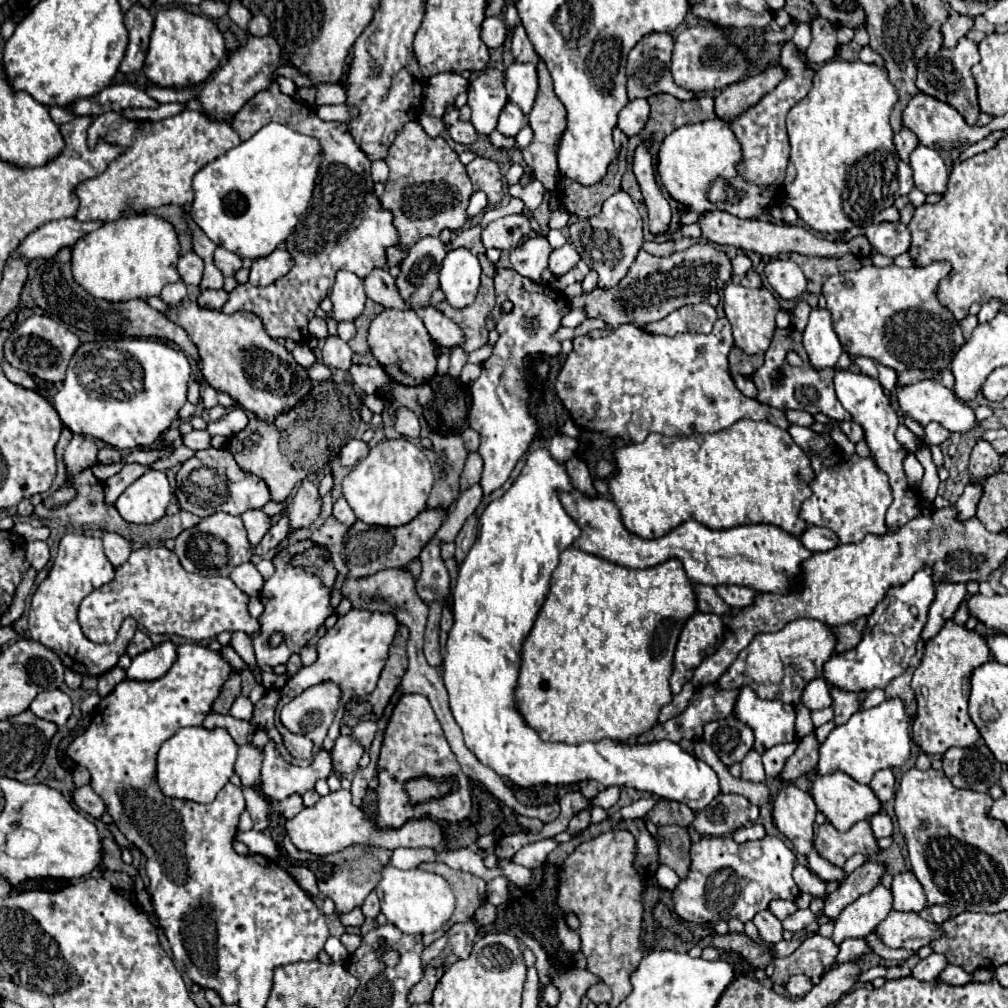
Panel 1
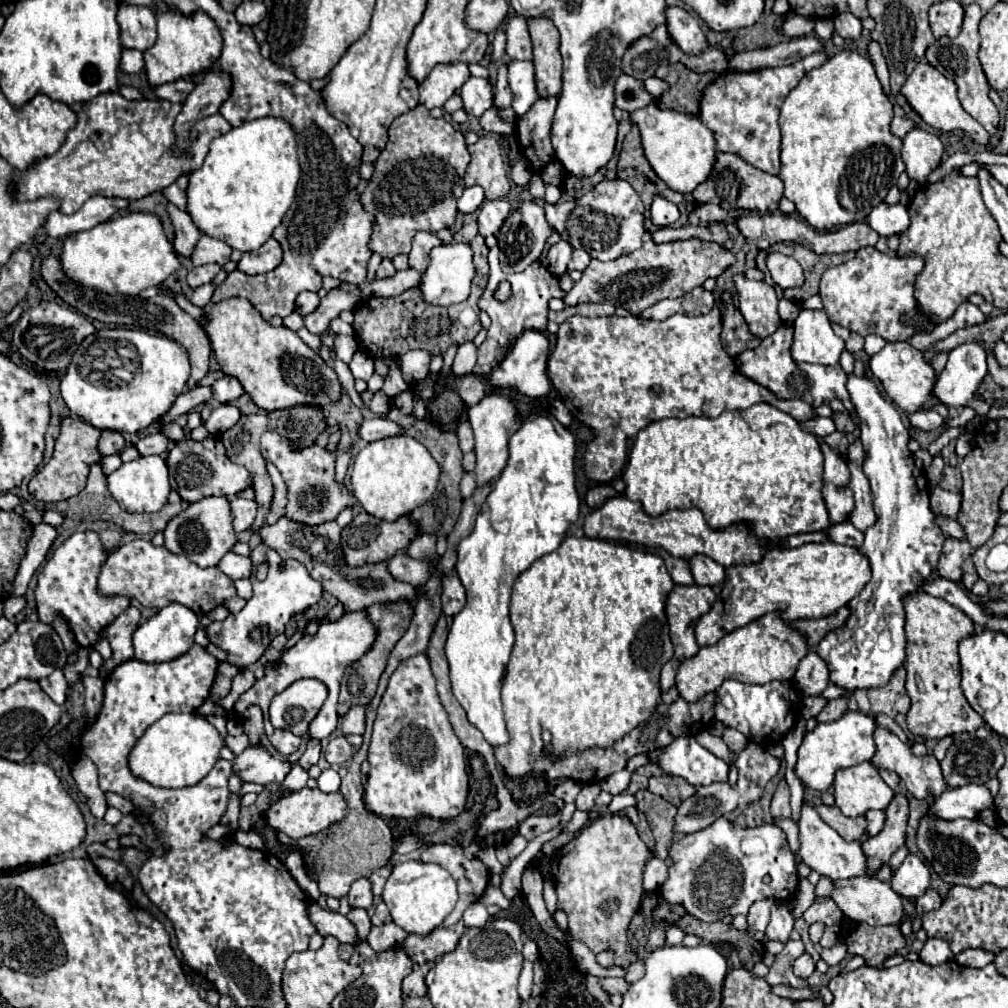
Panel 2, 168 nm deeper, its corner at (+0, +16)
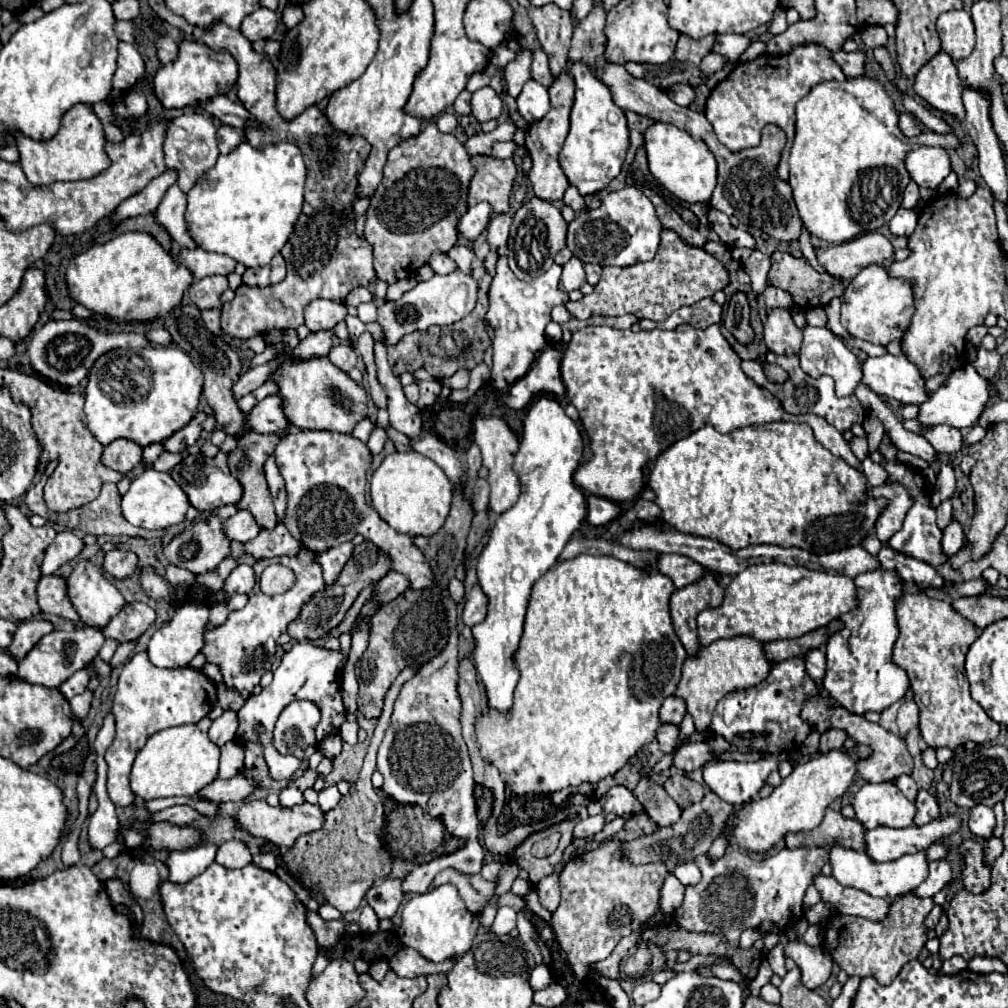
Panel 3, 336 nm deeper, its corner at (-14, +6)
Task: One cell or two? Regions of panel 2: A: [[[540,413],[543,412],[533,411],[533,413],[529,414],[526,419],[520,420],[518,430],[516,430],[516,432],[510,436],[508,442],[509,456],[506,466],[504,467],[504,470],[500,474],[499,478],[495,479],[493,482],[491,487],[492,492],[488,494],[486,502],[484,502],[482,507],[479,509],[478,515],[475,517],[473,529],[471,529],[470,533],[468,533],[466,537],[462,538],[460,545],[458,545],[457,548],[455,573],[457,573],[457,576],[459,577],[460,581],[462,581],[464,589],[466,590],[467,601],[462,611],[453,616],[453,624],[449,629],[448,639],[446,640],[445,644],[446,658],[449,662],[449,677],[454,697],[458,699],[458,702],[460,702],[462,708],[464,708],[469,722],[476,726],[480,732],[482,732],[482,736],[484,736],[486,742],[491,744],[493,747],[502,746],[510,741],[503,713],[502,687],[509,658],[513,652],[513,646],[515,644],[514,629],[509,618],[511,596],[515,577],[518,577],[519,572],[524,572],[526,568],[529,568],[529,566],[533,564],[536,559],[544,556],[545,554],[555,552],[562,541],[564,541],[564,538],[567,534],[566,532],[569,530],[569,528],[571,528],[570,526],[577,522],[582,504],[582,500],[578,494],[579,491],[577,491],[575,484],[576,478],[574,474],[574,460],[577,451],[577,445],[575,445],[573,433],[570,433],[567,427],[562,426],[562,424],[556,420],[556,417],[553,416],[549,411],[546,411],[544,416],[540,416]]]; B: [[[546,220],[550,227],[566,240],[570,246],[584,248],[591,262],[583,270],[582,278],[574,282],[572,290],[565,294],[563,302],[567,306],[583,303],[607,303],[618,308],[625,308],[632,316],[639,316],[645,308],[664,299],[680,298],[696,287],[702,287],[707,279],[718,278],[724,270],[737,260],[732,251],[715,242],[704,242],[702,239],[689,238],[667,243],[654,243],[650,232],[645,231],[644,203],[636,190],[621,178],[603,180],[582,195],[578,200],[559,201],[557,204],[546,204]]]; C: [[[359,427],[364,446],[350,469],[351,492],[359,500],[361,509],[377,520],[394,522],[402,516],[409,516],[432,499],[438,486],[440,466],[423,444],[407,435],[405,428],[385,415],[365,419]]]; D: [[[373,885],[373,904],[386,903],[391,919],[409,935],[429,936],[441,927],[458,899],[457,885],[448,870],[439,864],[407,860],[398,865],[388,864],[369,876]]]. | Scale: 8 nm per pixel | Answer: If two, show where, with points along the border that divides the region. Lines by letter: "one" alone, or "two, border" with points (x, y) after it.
A: one
B: two, border (645, 231), (642, 235), (641, 245), (634, 251), (605, 261), (595, 258), (591, 259)
C: two, border (406, 435), (390, 435), (364, 444)
D: two, border (393, 865), (385, 881), (380, 896), (381, 900)

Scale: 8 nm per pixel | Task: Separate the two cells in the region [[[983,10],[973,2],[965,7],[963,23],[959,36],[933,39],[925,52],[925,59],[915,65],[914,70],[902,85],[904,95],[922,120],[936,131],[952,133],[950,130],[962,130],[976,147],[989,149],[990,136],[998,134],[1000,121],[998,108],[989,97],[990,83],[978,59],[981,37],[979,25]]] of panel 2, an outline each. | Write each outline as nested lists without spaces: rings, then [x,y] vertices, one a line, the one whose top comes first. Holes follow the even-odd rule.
[[[976,2],[966,6],[959,36],[954,39],[947,37],[933,39],[928,45],[928,49],[926,49],[925,59],[930,64],[933,64],[934,68],[939,70],[943,76],[946,76],[949,80],[954,80],[954,83],[957,84],[957,95],[961,99],[962,108],[974,120],[977,120],[990,136],[994,136],[999,131],[999,109],[989,97],[989,92],[991,91],[990,83],[988,83],[978,59],[978,51],[980,51],[981,45],[979,25],[983,15],[983,10],[980,9]]]
[[[926,59],[920,60],[915,65],[914,70],[902,85],[901,94],[904,95],[910,107],[921,116],[922,120],[936,131],[952,133],[950,130],[962,130],[960,134],[967,135],[974,146],[974,142],[976,142],[976,144],[980,144],[976,147],[989,149],[990,134],[962,108],[961,99],[957,95],[957,84],[954,83],[954,80],[943,76]]]

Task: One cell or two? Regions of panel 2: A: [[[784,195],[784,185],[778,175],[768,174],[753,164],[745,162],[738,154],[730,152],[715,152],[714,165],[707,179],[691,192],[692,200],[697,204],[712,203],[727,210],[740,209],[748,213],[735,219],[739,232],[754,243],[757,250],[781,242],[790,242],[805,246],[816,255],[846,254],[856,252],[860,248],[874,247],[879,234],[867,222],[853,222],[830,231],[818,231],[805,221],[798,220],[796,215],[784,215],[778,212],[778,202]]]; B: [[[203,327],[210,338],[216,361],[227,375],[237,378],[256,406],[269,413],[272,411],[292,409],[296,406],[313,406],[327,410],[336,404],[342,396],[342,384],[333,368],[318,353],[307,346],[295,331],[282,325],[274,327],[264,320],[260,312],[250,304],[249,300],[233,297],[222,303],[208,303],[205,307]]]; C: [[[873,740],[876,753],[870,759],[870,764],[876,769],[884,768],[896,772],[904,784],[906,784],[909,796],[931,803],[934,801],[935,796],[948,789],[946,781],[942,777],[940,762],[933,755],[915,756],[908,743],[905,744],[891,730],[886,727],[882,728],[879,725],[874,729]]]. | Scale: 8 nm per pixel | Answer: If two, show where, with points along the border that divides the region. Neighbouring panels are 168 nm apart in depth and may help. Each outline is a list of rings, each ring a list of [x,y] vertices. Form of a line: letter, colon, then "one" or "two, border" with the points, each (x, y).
A: two, border (748, 212), (761, 212), (763, 214), (766, 212), (777, 212)
B: one
C: one

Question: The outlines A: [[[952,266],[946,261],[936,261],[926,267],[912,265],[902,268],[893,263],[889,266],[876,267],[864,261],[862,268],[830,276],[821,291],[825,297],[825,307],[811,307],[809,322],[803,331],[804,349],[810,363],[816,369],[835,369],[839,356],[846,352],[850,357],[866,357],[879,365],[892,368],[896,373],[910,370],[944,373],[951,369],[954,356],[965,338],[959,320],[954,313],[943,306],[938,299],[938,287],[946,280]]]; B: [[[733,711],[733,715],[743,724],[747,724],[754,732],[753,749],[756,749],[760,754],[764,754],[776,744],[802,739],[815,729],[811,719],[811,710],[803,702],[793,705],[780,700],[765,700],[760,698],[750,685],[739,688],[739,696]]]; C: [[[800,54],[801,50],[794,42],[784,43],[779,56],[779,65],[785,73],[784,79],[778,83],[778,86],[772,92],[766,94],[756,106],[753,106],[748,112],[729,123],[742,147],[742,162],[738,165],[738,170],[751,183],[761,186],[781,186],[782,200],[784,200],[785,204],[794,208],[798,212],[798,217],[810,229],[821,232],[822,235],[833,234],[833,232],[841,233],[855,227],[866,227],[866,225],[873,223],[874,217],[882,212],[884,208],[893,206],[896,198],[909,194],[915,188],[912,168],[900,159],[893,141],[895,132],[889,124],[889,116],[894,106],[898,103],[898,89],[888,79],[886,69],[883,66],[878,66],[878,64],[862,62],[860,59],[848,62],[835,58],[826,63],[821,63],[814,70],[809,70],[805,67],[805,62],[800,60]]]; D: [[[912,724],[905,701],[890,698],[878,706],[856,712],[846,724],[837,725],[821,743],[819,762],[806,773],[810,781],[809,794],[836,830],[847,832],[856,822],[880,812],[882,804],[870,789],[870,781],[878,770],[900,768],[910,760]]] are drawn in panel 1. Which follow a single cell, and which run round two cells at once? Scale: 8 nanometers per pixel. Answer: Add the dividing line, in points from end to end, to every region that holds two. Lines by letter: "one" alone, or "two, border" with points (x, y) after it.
A: two, border (825, 307), (831, 314), (833, 329), (843, 351)
B: two, border (795, 705), (795, 722), (796, 738)
C: two, border (814, 70), (805, 96), (785, 115), (790, 150), (781, 185)
D: two, border (815, 770), (829, 773), (839, 769), (860, 783), (868, 785)

